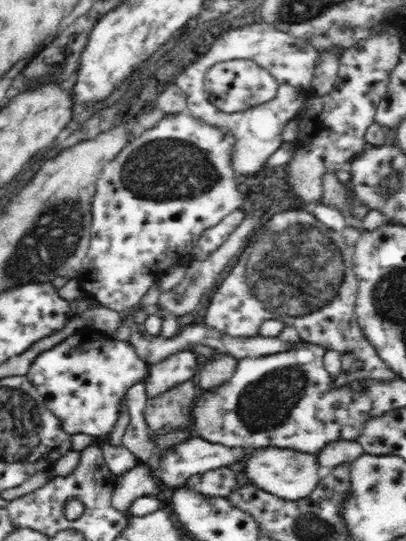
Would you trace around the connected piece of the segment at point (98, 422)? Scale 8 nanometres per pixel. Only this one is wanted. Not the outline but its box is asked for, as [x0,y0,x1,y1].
[26,327,148,440]

